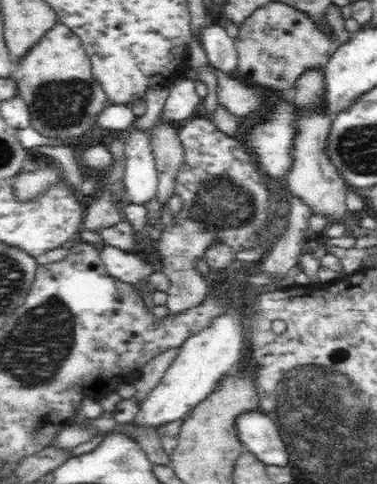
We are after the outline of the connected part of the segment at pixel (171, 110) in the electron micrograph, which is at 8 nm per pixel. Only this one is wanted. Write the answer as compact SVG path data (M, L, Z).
M187 78L174 79L174 83L169 87L169 97L158 119L176 121L180 124L193 117L197 105L203 103L203 99L197 94L194 82Z

